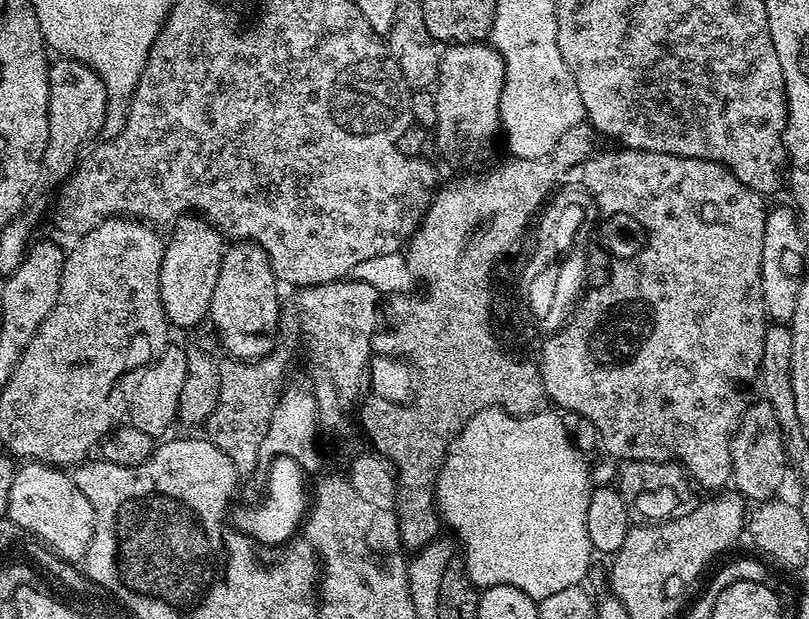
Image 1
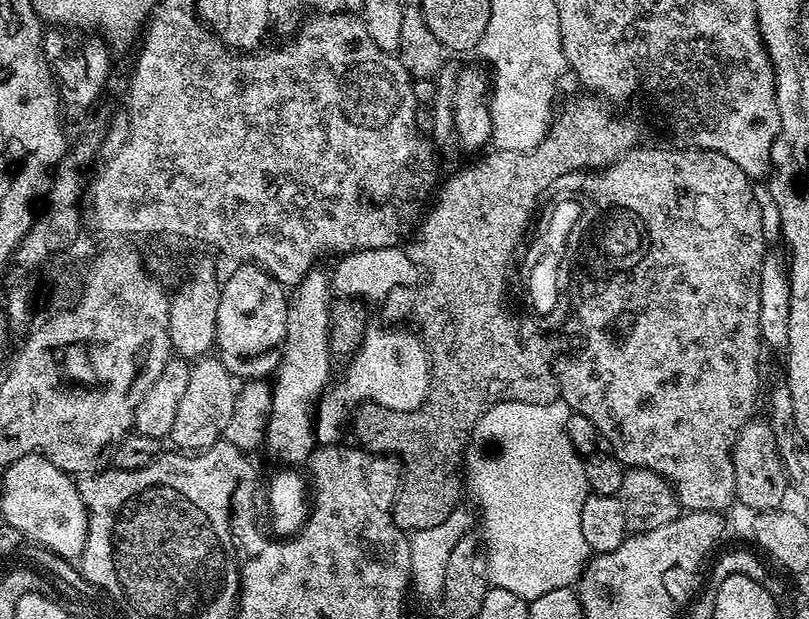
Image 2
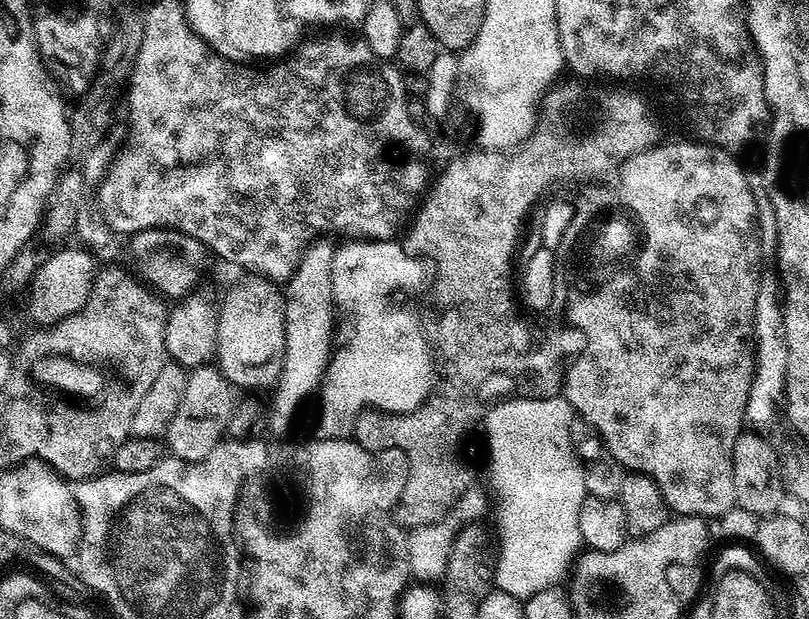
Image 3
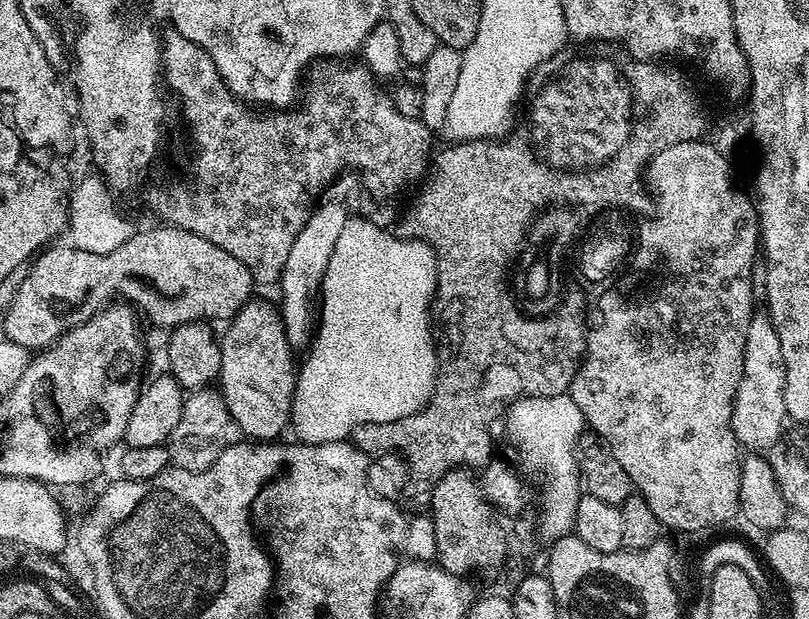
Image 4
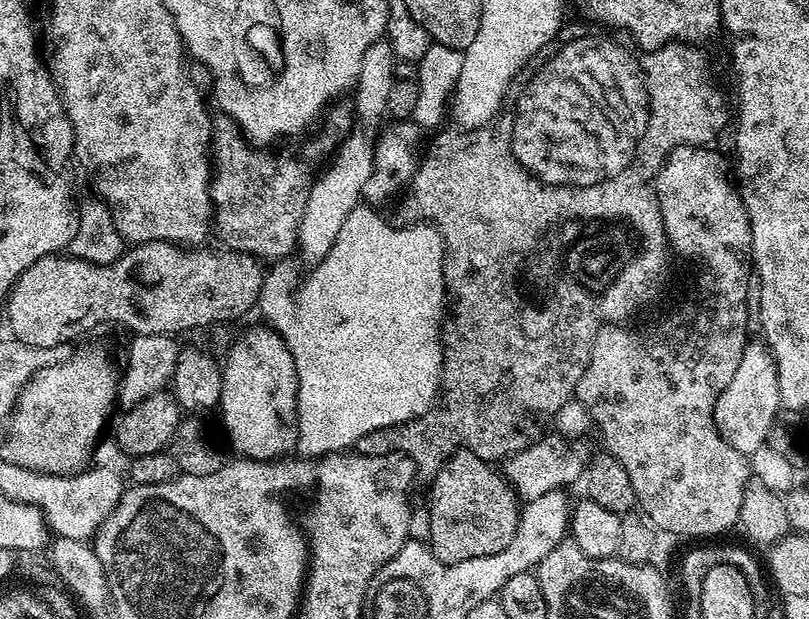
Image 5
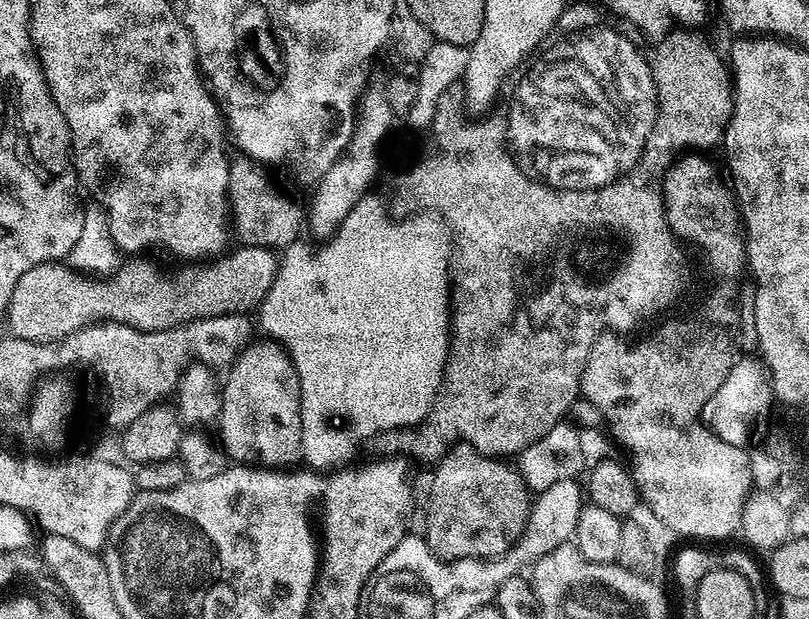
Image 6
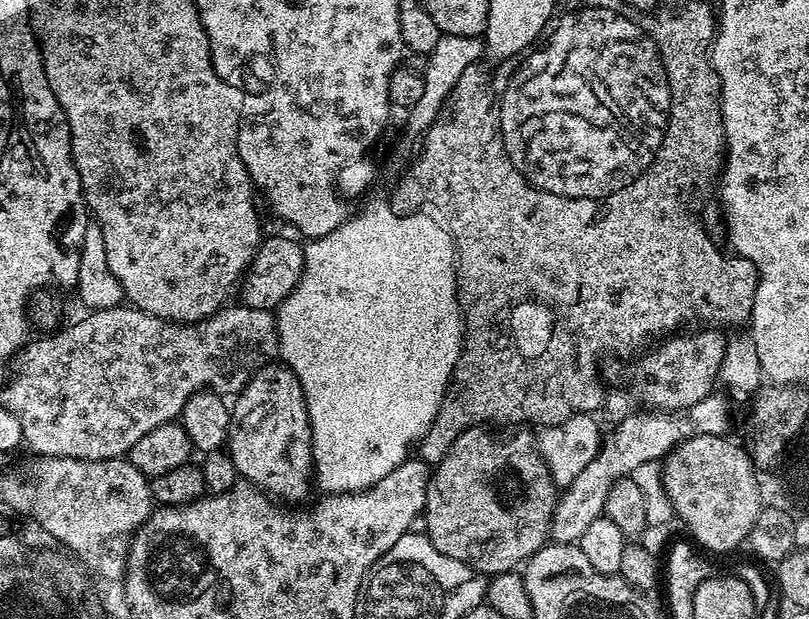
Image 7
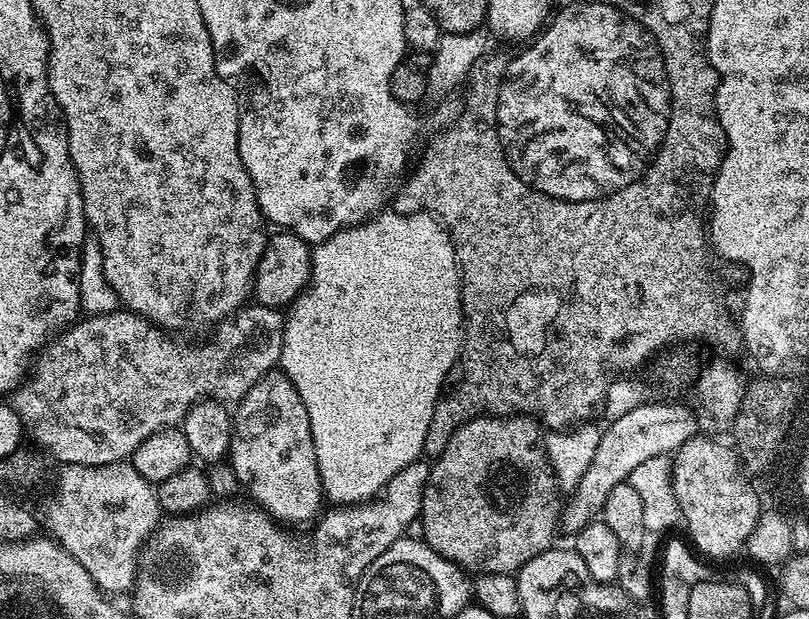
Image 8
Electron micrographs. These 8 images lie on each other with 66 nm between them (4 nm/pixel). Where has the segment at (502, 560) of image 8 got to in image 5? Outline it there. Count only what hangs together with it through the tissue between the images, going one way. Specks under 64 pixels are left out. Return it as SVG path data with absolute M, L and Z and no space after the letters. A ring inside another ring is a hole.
M457 450L439 465L435 473L437 476L432 480L432 501L426 504L429 518L429 532L426 536L434 555L441 558L489 556L498 554L507 546L520 521L522 504L515 488L508 483L503 473L492 467L475 450Z

